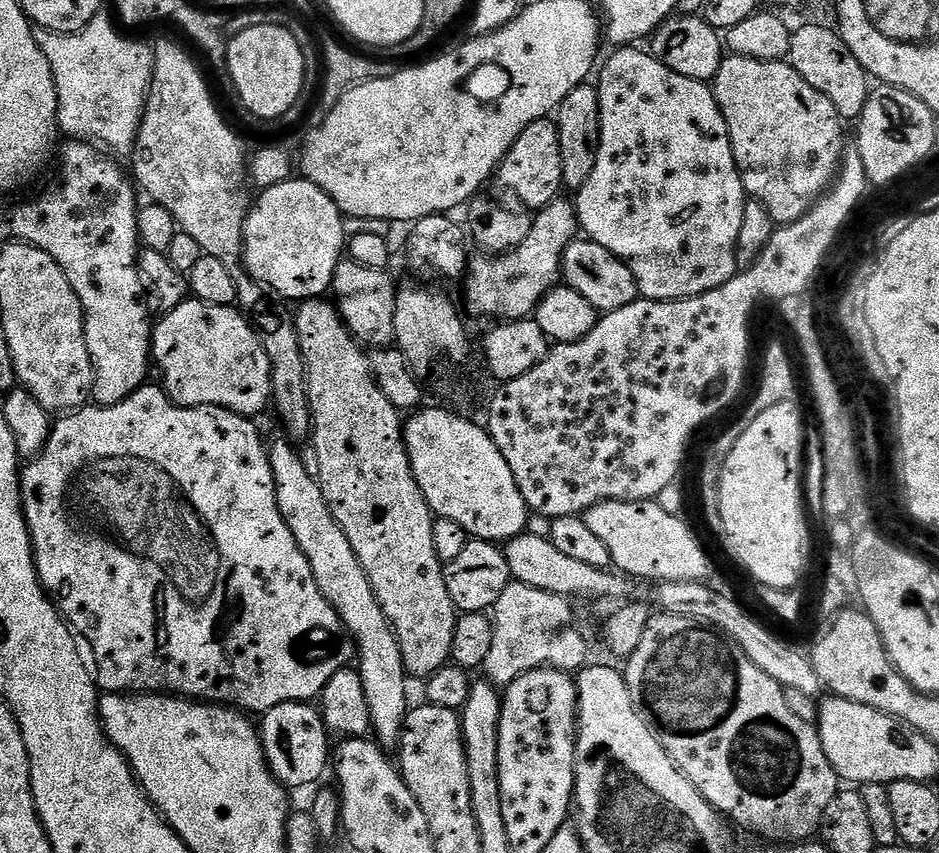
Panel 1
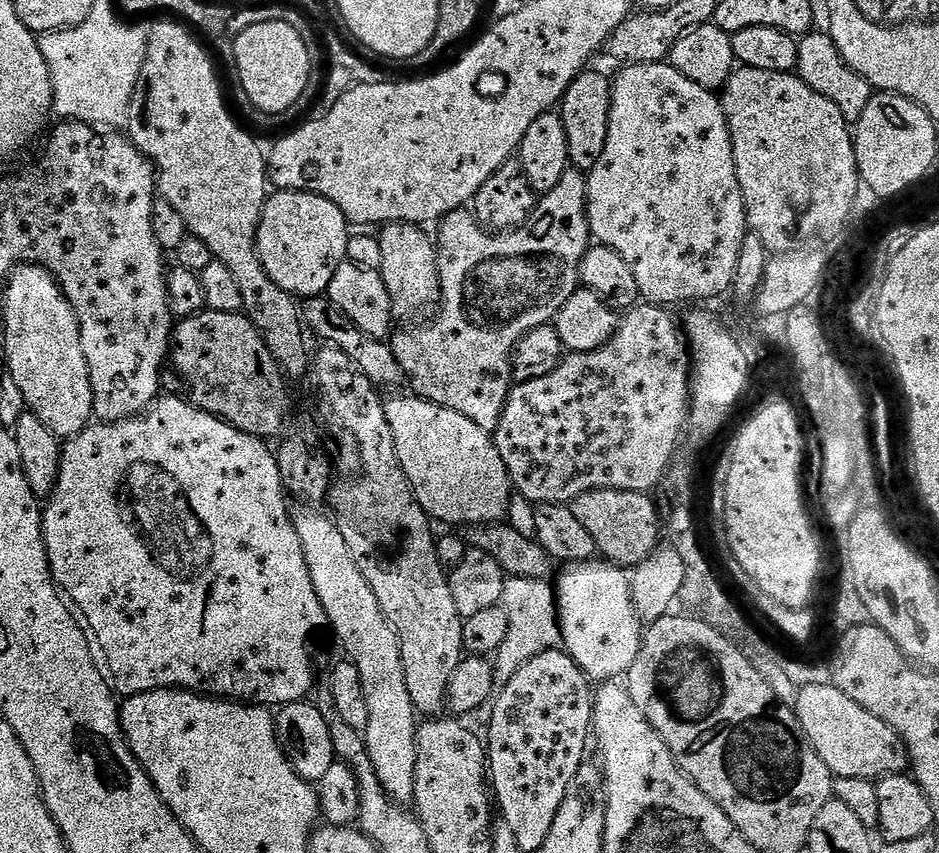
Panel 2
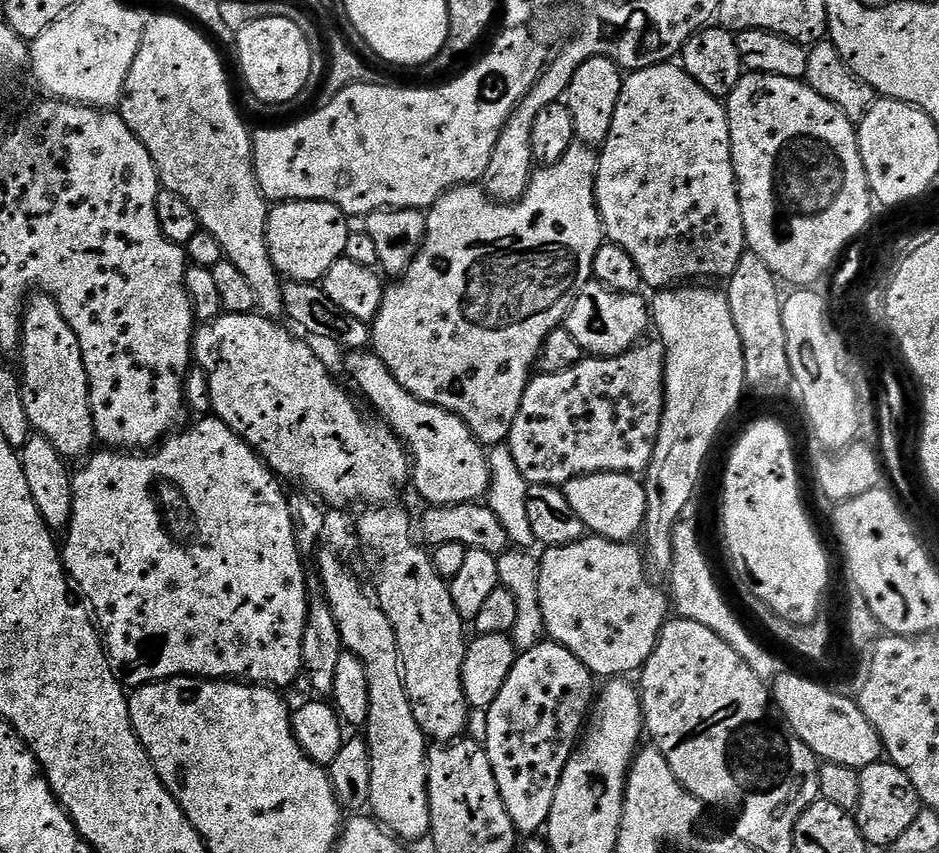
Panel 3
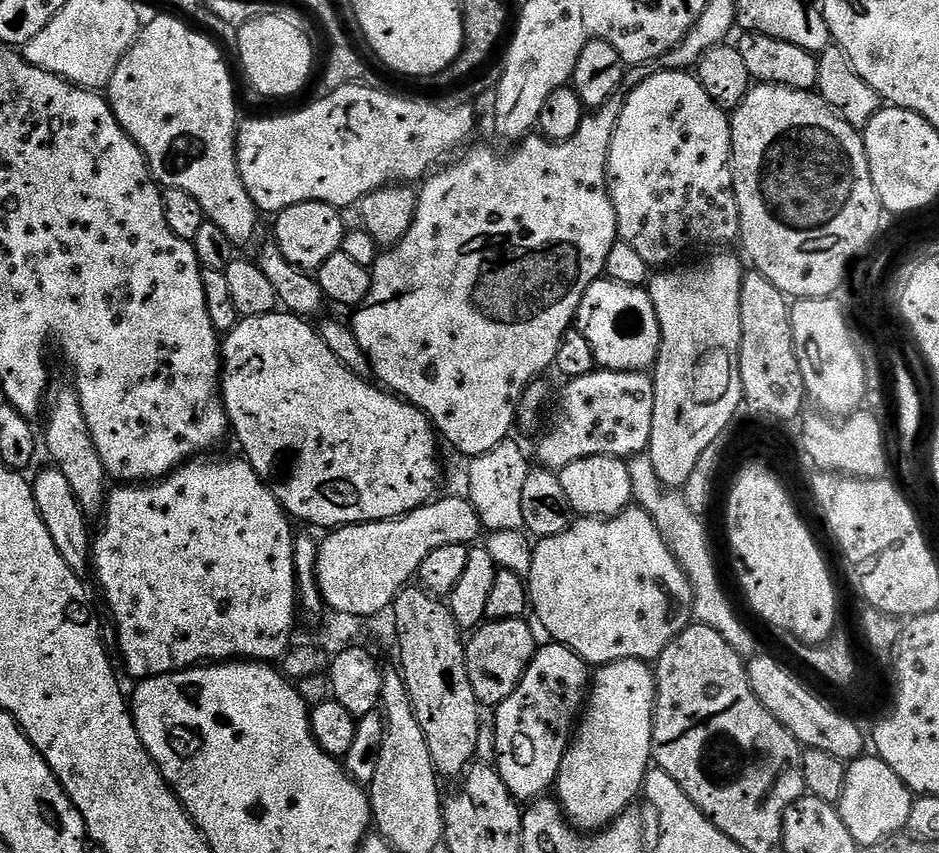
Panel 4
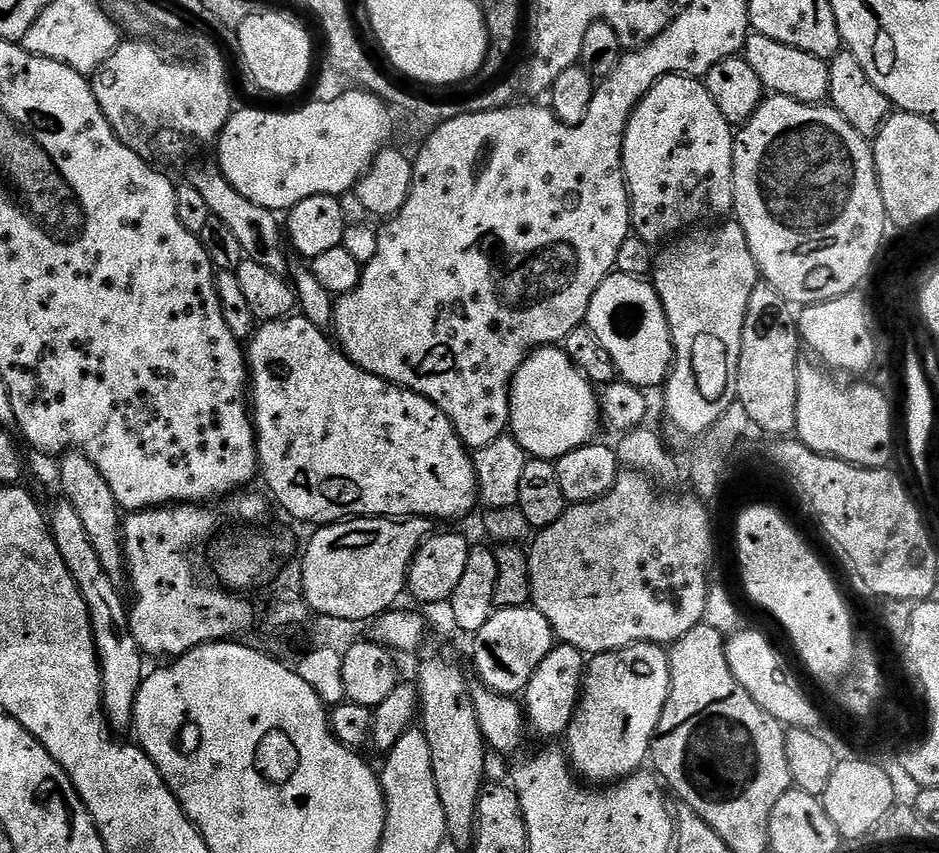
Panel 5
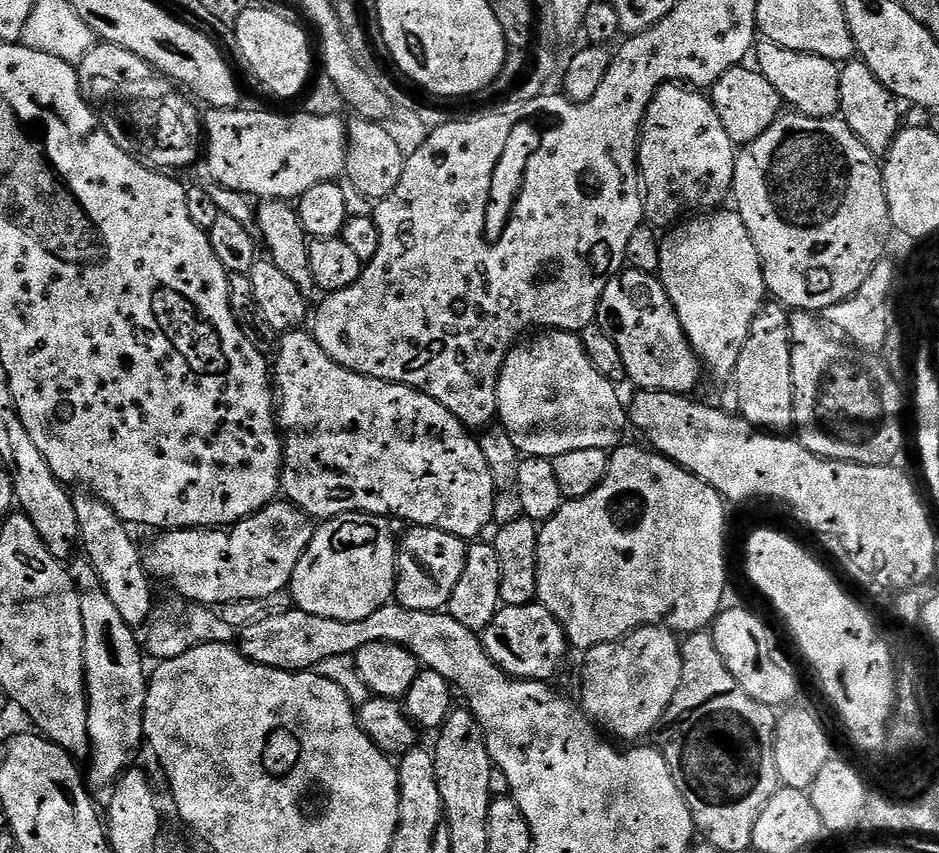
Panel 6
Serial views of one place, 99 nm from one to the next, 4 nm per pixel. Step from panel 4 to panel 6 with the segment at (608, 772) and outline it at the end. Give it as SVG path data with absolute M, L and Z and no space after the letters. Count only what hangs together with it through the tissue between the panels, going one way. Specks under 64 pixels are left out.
M657 626L640 628L613 644L587 649L578 695L584 715L617 741L640 742L647 732L655 733L682 678L680 645L677 633Z

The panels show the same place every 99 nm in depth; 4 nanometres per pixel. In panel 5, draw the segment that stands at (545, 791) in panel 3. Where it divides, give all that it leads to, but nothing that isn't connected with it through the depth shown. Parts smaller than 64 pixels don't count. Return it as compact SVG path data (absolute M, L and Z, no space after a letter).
M557 643L550 654L542 658L542 666L538 666L534 678L530 678L522 693L522 707L538 735L563 737L567 733L568 723L576 715L585 667L585 653L569 644Z

